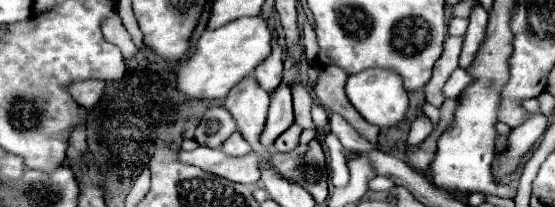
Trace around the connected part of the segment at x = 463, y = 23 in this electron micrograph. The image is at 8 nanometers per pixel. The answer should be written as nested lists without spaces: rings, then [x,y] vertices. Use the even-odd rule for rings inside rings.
[[[451,18],[449,20],[449,34],[451,36],[463,36],[467,30],[469,20],[467,18]]]

